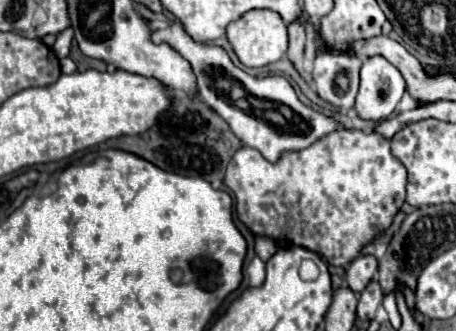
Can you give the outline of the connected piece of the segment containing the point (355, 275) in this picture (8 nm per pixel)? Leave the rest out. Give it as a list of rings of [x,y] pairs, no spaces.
[[[358,256],[354,262],[350,262],[346,270],[346,284],[354,292],[362,292],[376,276],[378,262],[374,256]]]

